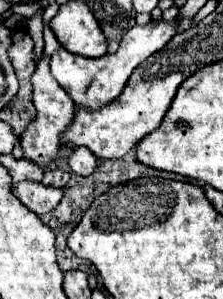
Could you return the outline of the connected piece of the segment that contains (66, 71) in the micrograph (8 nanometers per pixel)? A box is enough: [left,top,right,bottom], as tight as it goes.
[50,20,176,110]

